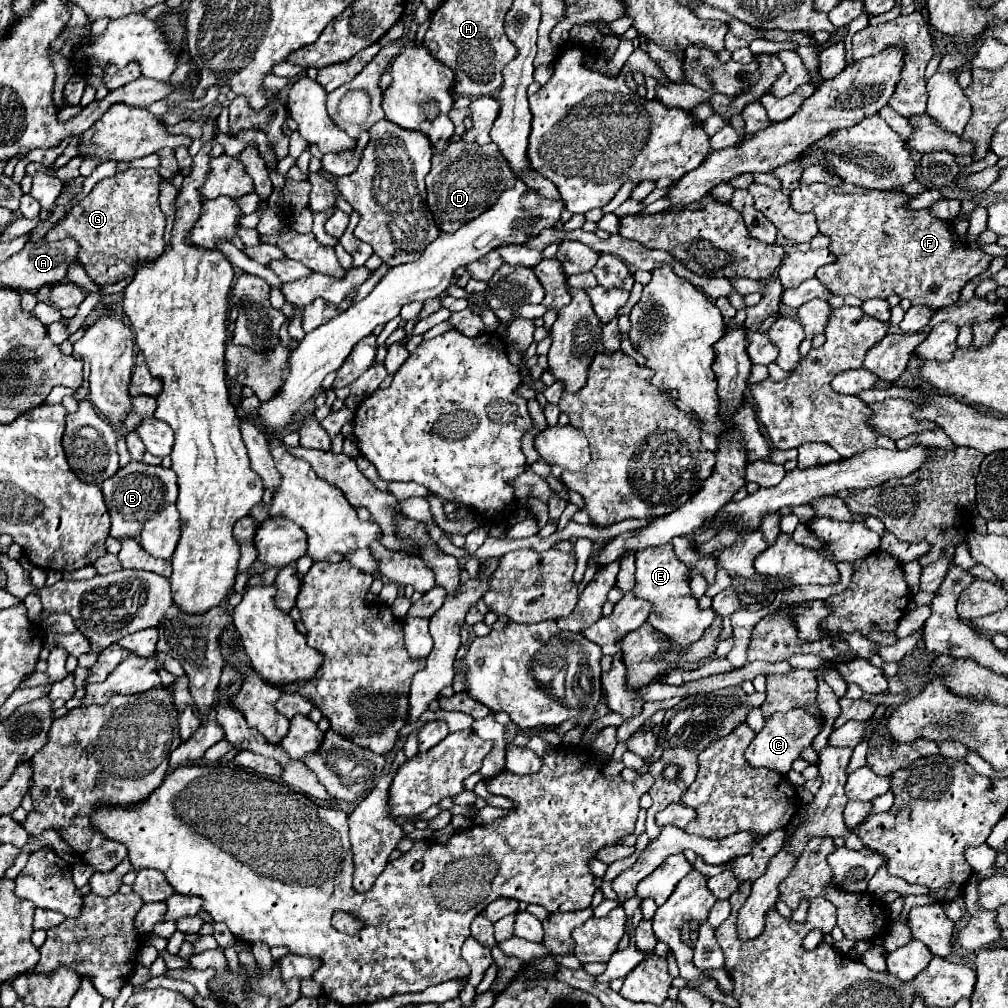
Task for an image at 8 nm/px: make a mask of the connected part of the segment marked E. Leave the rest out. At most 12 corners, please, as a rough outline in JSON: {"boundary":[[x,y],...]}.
{"boundary":[[673,544],[635,552],[635,598],[677,650],[713,624]]}

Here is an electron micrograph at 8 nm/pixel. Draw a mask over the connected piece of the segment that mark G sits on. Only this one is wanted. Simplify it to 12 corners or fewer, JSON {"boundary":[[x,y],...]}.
{"boundary":[[157,170],[95,184],[77,216],[47,232],[75,238],[103,286],[165,250]]}

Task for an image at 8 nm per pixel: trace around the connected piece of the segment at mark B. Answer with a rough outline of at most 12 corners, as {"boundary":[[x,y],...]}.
{"boundary":[[131,462],[103,484],[111,536],[137,538],[177,476]]}

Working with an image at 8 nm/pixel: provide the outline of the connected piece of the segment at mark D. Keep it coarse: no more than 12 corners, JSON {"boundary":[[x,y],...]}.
{"boundary":[[497,144],[433,154],[427,204],[455,232],[515,184]]}

